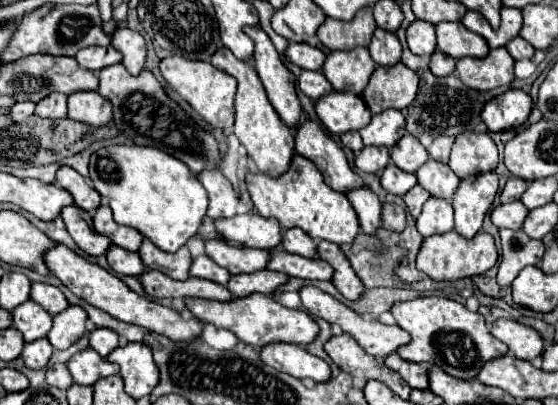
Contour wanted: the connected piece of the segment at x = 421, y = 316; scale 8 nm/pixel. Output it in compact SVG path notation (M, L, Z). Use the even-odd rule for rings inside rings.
M433 295L397 303L391 313L395 315L397 325L411 335L411 343L407 347L401 347L397 353L411 363L437 365L455 379L475 379L487 361L503 357L509 351L505 343L499 343L495 337L491 337L483 315L473 313L465 305L447 297Z

